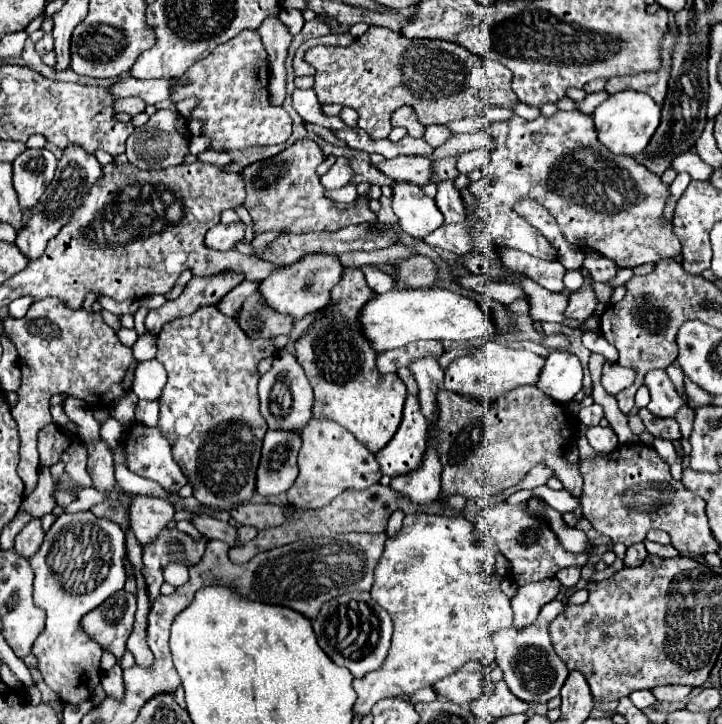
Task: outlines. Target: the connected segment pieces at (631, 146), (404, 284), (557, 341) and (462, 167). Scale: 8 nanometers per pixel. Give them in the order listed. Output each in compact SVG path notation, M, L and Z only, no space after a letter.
M623 90L619 94L611 94L593 112L599 140L613 154L625 154L625 156L637 156L639 152L645 150L653 132L659 126L659 116L661 116L661 106L655 104L651 100L651 96L641 94L641 92L633 92L633 90Z
M411 256L397 270L397 288L431 288L437 280L435 264L425 256Z
M555 334L555 336L549 336L545 340L545 346L549 350L569 350L569 342L567 342L567 336L563 334Z
M482 148L461 155L457 160L456 169L459 174L467 174L468 171L473 171L476 168L480 169L489 163L490 151Z

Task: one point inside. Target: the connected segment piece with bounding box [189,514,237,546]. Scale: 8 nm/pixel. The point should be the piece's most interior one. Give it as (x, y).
(211, 527)

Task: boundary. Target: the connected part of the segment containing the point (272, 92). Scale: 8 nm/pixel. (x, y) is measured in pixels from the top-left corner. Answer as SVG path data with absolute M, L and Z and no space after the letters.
M267 18L259 28L259 36L263 40L265 52L269 56L269 100L275 106L283 106L285 100L285 58L287 48L291 44L291 34L281 24L279 18Z

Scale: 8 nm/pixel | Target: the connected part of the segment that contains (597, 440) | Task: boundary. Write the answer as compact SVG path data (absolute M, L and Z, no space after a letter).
M593 426L587 430L587 438L589 438L589 444L595 452L603 452L603 454L609 454L617 448L619 440L617 440L617 434L611 430L611 428L603 428L603 426Z

